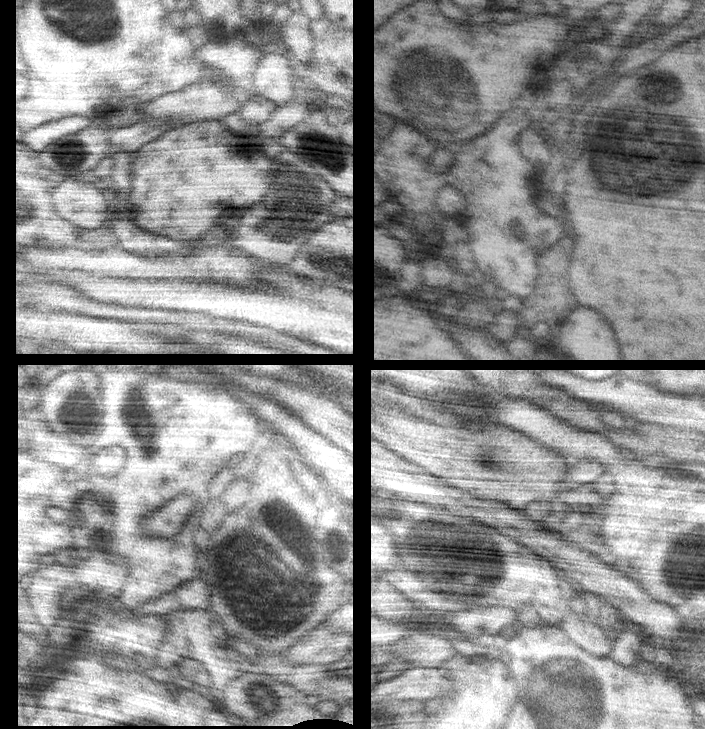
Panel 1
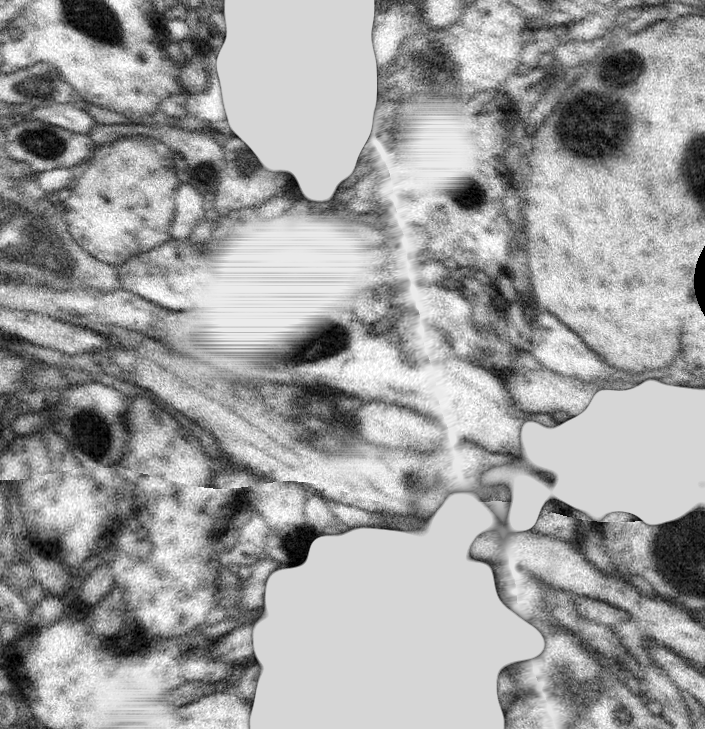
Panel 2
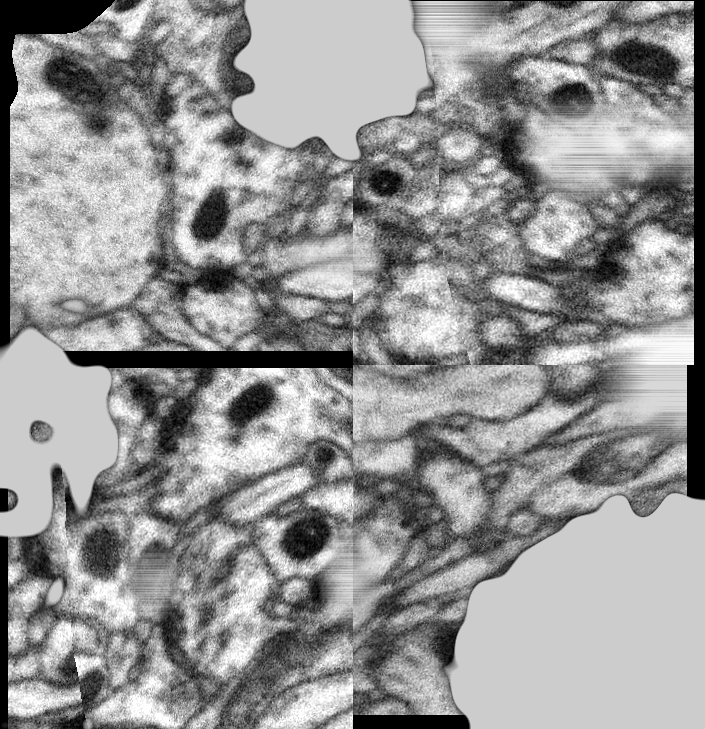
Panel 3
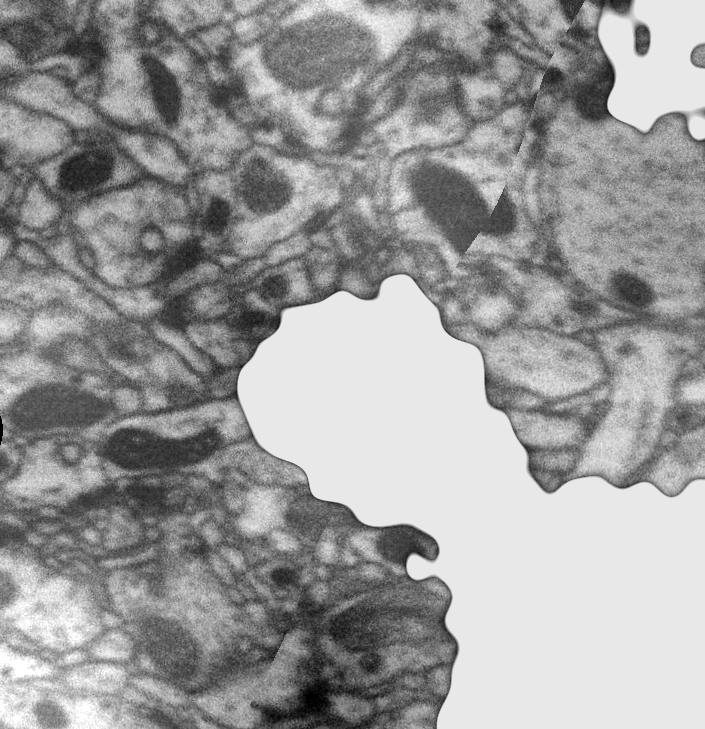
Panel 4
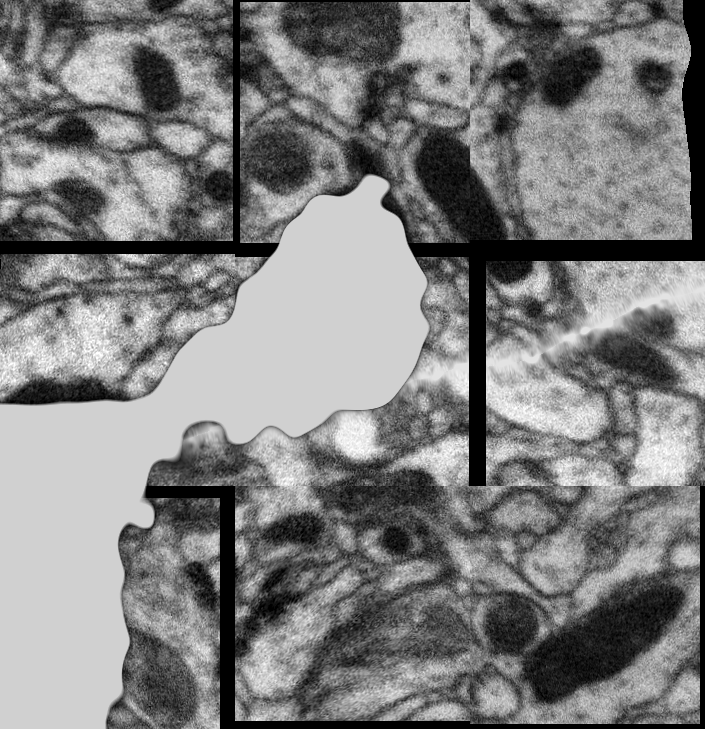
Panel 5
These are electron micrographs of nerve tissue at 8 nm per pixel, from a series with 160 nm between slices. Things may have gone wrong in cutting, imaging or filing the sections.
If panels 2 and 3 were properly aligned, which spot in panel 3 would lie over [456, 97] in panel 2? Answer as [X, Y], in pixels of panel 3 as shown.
[217, 78]

